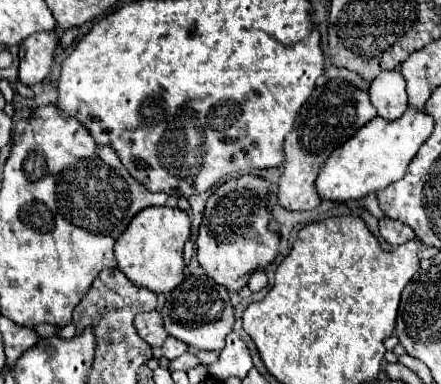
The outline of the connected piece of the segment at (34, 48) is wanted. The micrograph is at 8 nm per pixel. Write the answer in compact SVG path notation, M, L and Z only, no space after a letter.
M54 31L30 35L20 43L20 69L18 79L24 85L42 83L54 65L54 53L60 45L60 37Z

